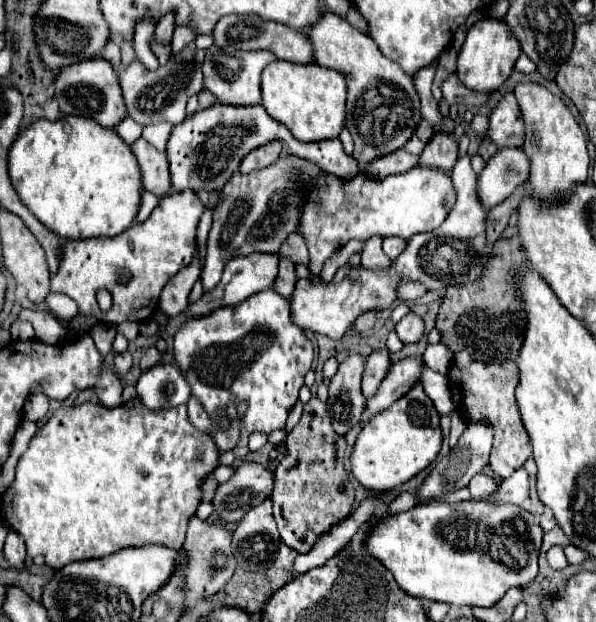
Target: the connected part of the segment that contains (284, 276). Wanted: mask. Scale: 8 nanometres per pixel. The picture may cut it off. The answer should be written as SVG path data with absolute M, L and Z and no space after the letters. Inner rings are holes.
M280 258L280 272L276 276L276 292L284 298L290 298L296 288L298 276L296 276L296 264L288 258Z

